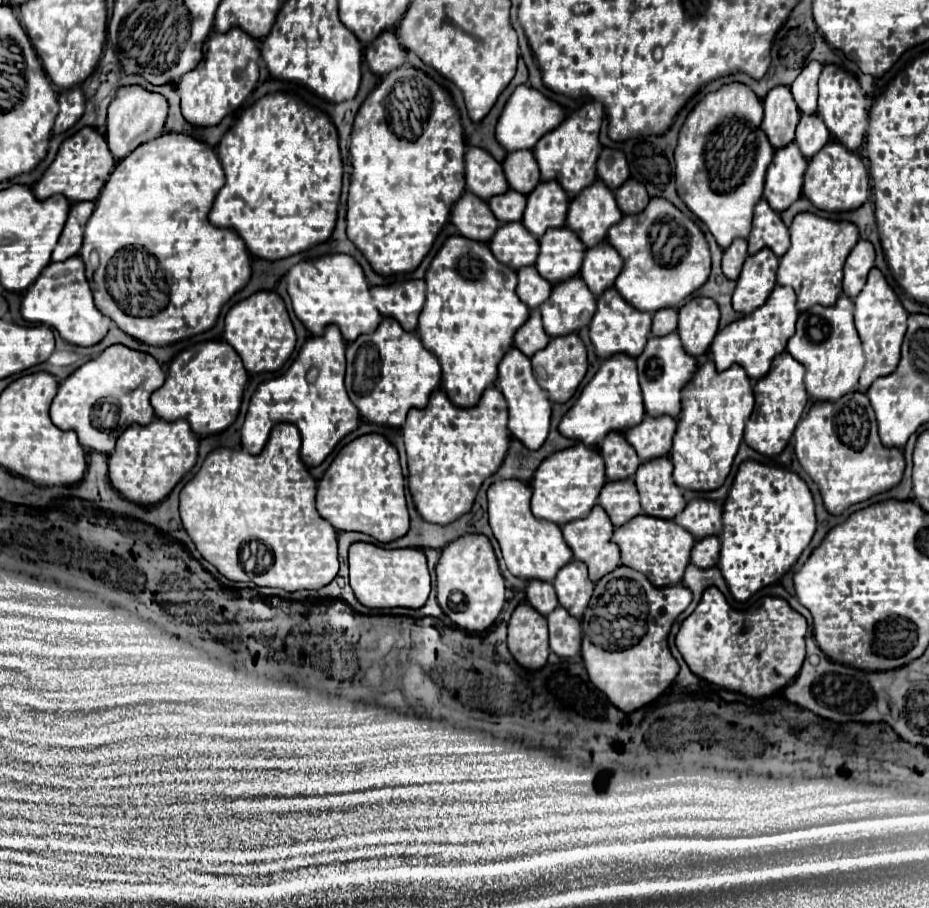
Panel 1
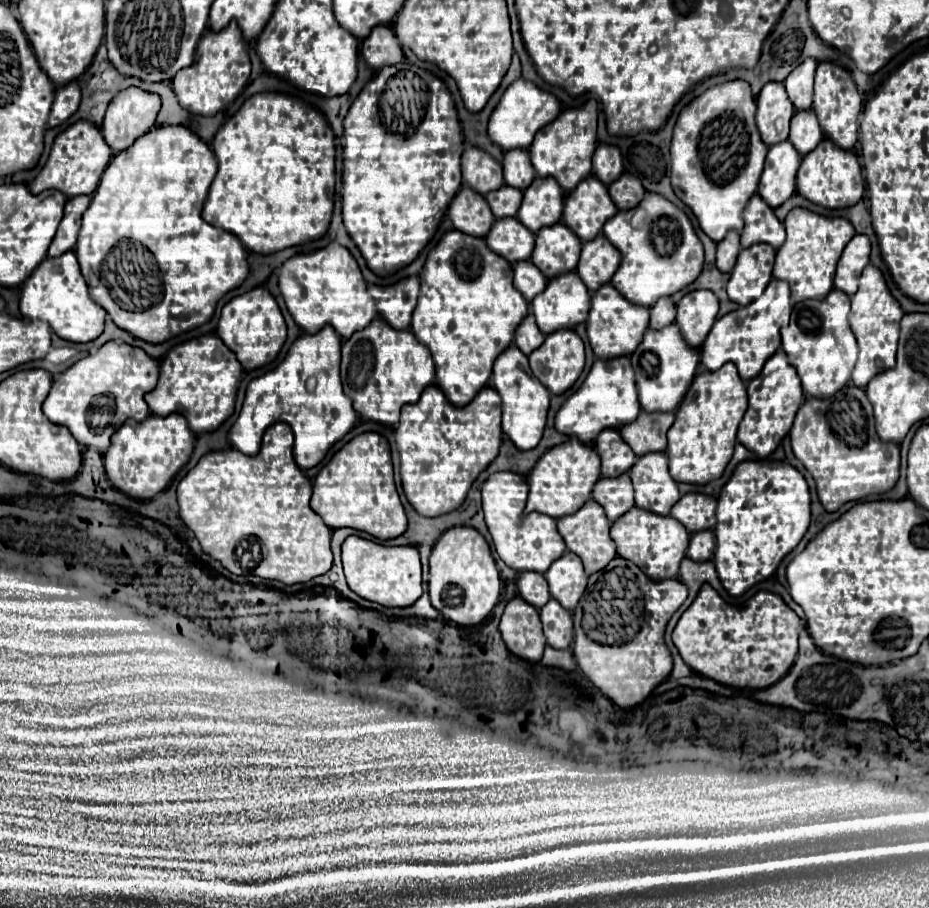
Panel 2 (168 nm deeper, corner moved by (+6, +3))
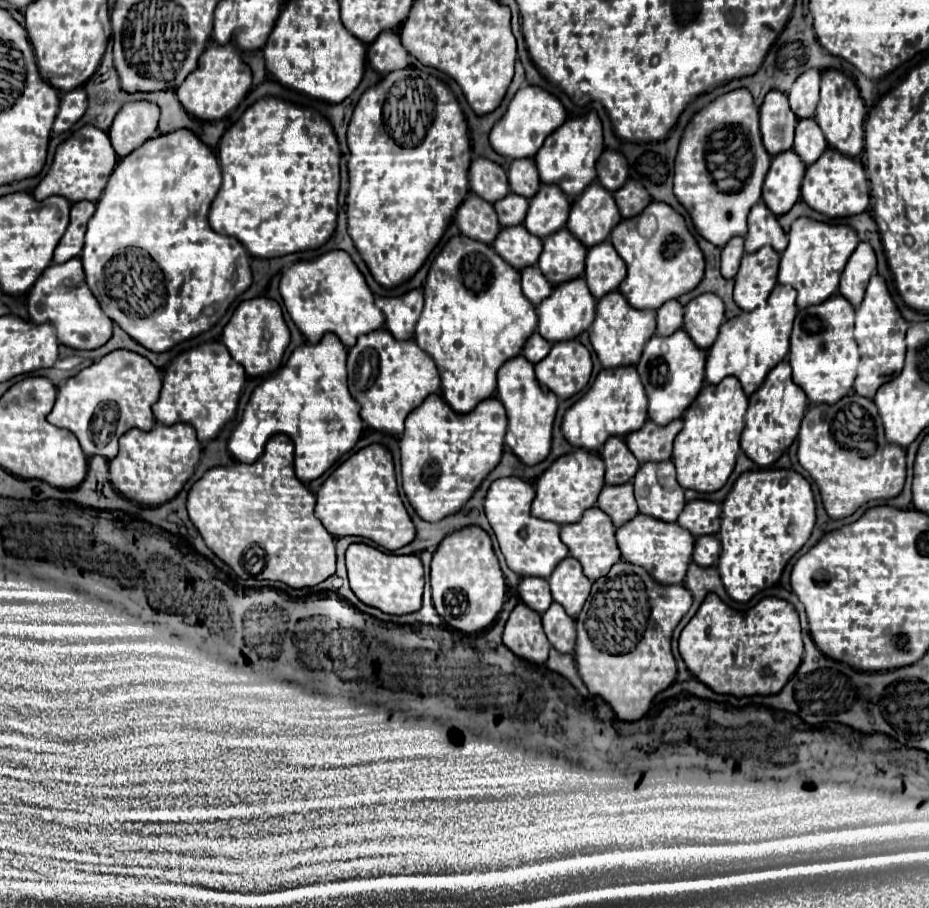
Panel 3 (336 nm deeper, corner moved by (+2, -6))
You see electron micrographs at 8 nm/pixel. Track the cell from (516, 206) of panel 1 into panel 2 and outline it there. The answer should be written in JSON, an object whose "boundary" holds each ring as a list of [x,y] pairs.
{"boundary":[[[503,185],[501,189],[491,191],[489,195],[485,195],[485,199],[487,199],[493,215],[497,219],[503,219],[503,217],[515,217],[517,215],[523,193],[519,189],[515,189],[515,187]]]}

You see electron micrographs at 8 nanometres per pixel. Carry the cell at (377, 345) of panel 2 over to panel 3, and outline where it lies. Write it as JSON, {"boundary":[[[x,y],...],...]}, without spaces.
{"boundary":[[[379,328],[359,336],[347,358],[349,392],[361,406],[361,418],[374,430],[401,434],[407,414],[417,408],[429,394],[440,389],[441,380],[433,358],[423,352],[415,340],[399,342],[389,330]]]}

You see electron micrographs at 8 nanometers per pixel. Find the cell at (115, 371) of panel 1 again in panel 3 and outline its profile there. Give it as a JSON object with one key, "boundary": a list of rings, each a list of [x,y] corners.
{"boundary":[[[113,350],[99,362],[69,378],[57,392],[57,402],[47,420],[57,428],[71,430],[87,456],[117,456],[117,440],[131,428],[151,430],[155,424],[151,406],[161,392],[161,372],[131,350]]]}

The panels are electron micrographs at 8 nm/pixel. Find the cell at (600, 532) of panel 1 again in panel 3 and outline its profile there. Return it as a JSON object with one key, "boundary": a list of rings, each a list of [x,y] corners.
{"boundary":[[[597,506],[589,508],[579,522],[563,524],[561,526],[561,540],[569,548],[569,554],[581,562],[583,574],[589,580],[597,580],[601,576],[607,576],[609,568],[615,562],[619,562],[619,558],[621,558],[621,552],[615,542],[615,526],[609,520],[609,516],[605,512],[601,512],[601,508],[597,508]]]}

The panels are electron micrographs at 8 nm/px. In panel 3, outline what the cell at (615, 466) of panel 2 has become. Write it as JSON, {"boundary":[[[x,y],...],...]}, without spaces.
{"boundary":[[[611,436],[605,442],[605,446],[601,450],[601,458],[607,466],[605,484],[625,484],[635,476],[635,472],[639,468],[637,458],[629,452],[627,444],[617,436]]]}

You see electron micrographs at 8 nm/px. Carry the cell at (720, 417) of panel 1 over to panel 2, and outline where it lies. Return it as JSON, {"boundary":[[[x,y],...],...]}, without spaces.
{"boundary":[[[725,363],[719,371],[701,371],[693,379],[685,399],[677,409],[675,423],[667,433],[667,457],[671,477],[681,483],[697,485],[719,479],[733,455],[737,427],[743,419],[745,409],[747,391],[733,363]]]}

